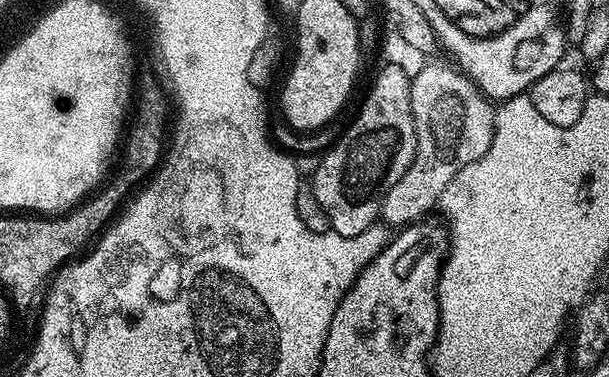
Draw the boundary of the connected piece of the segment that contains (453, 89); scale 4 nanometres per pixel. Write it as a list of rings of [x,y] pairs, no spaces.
[[[436,61],[425,62],[423,69],[411,76],[410,105],[416,130],[416,156],[410,169],[402,173],[398,185],[386,193],[380,207],[380,219],[392,229],[403,229],[423,220],[427,216],[424,214],[439,204],[446,185],[450,185],[462,169],[481,159],[496,136],[493,100],[485,97],[455,66],[432,62]]]

